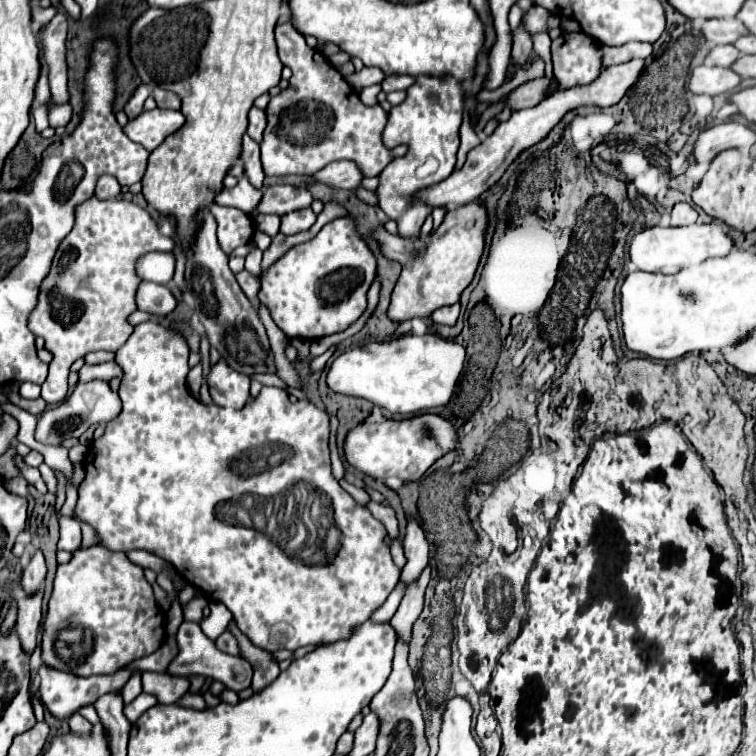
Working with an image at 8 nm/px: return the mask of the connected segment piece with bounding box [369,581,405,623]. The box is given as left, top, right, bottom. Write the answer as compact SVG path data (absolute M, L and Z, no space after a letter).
M399 581L397 587L395 587L395 591L391 591L391 595L387 597L387 601L385 601L385 603L371 615L369 621L373 621L373 623L389 623L391 617L395 615L397 607L399 607L399 603L401 603L403 593L405 593L405 589L403 589L403 581Z

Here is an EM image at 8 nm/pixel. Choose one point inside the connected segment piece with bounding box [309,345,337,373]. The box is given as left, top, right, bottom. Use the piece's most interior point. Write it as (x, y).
(316, 364)

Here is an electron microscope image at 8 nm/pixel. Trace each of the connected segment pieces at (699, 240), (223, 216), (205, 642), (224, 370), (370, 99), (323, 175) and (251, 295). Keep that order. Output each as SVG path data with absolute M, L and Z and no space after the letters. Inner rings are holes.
M723 223L709 225L689 225L689 227L647 227L631 237L629 243L629 265L645 273L663 273L671 275L683 267L697 265L709 257L723 257L735 251L733 241L727 237Z
M213 205L211 213L217 221L217 239L221 249L231 255L231 251L239 245L245 245L253 239L255 233L255 223L251 215L243 213L241 209L235 207L223 207L223 205Z
M183 621L181 623L181 643L179 643L179 647L181 647L179 655L169 665L171 675L183 675L183 677L205 675L205 677L213 677L215 681L221 681L225 687L229 687L233 691L241 691L241 689L251 685L253 669L251 669L249 661L245 661L243 657L235 657L235 655L227 655L227 653L219 651L215 647L215 643L203 635L199 623L193 623L193 621Z
M219 361L209 373L209 393L213 403L233 409L243 409L249 401L249 377Z
M373 85L373 87L367 87L359 93L361 101L367 105L367 107L373 107L377 103L377 93L381 91L381 85Z
M333 161L327 167L315 171L311 177L315 183L323 183L323 185L329 185L335 189L359 187L359 183L363 179L357 165L349 163L349 161Z
M241 271L241 273L237 273L235 277L237 277L239 287L241 287L243 293L247 295L247 299L255 299L257 293L259 293L259 277L253 277L253 275L247 273L247 271Z

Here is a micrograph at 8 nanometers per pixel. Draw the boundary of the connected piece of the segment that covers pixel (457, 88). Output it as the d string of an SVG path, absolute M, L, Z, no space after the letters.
M417 75L415 83L411 85L411 89L407 89L407 97L401 105L393 107L387 115L387 127L383 129L383 145L385 147L397 147L401 143L409 145L407 155L403 157L395 157L391 159L391 165L387 165L381 173L379 173L379 187L377 187L377 195L379 195L379 207L385 211L387 217L391 217L393 221L397 221L397 235L399 237L419 237L419 229L425 221L425 217L431 213L429 207L421 205L421 203L409 203L405 197L439 183L441 179L445 179L447 175L453 173L455 167L455 155L459 149L459 127L463 121L463 101L465 101L465 89L463 83L459 83L457 79L451 79L451 75L443 75L443 79L435 79L431 75Z

